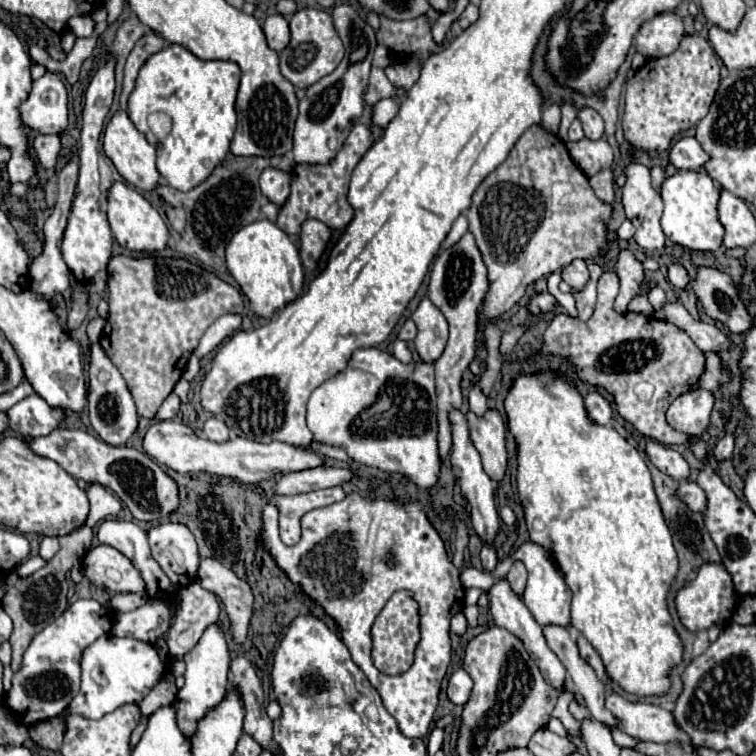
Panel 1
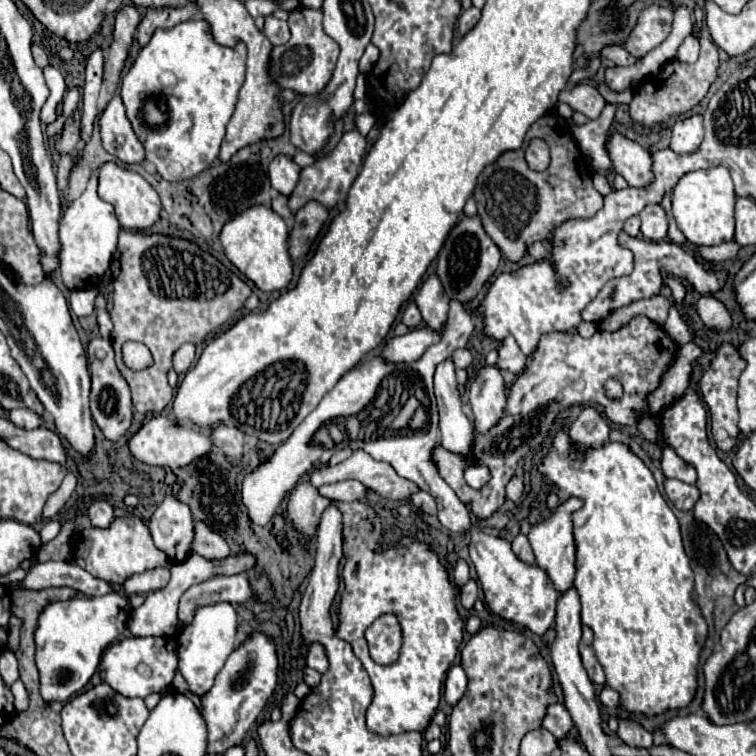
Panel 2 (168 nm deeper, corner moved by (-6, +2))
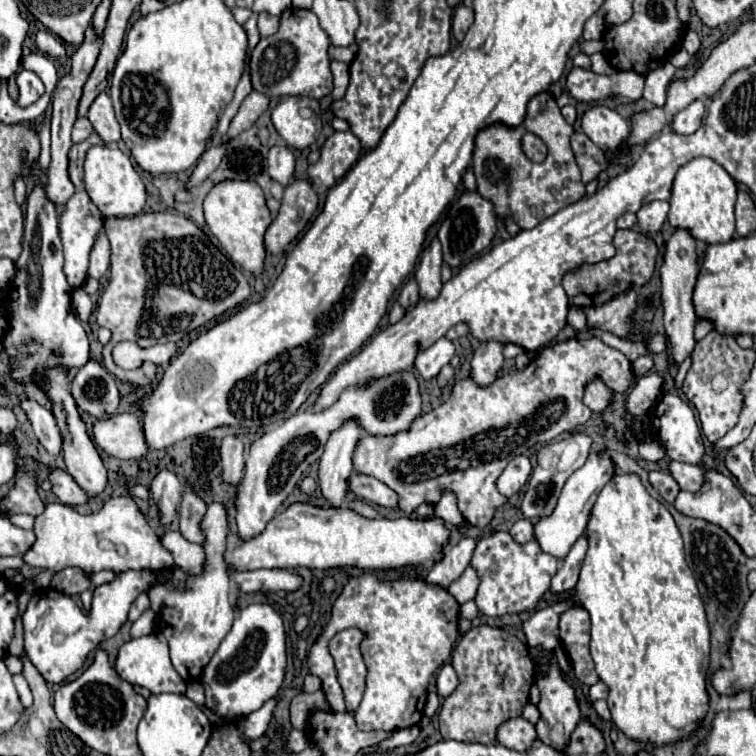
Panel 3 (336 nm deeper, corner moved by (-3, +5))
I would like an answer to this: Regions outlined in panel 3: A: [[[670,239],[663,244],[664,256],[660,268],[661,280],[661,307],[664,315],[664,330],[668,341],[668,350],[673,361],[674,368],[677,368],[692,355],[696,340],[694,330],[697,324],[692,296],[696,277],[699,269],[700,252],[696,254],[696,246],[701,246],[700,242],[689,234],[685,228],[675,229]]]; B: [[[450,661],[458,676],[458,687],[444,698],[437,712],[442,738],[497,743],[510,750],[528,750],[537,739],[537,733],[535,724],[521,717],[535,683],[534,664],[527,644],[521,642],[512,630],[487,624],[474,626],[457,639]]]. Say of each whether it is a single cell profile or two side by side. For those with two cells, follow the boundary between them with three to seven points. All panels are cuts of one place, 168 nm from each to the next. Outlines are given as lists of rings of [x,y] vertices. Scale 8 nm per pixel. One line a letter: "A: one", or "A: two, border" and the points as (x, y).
A: one
B: two, border (520, 717), (510, 717), (505, 721), (495, 732), (495, 742)

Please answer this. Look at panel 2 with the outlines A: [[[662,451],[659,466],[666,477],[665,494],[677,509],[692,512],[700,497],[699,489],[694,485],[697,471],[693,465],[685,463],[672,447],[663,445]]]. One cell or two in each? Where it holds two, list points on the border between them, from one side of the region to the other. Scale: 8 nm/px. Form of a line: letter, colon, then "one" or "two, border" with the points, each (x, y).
A: two, border (666, 478), (678, 478), (693, 484)

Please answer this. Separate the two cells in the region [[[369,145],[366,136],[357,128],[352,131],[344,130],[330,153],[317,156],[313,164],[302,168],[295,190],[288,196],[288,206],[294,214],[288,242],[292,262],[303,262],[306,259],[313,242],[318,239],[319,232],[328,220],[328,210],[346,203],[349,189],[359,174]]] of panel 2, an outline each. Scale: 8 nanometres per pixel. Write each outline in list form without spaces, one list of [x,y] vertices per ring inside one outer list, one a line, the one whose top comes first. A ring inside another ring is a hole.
[[[357,128],[352,131],[344,130],[330,153],[317,156],[313,164],[302,168],[295,190],[288,196],[291,213],[296,214],[308,201],[318,201],[328,210],[344,205],[349,189],[355,182],[366,153],[368,153],[369,145],[366,136],[361,134]]]
[[[308,201],[294,214],[288,242],[292,262],[303,262],[306,259],[328,217],[328,209],[318,201]]]

